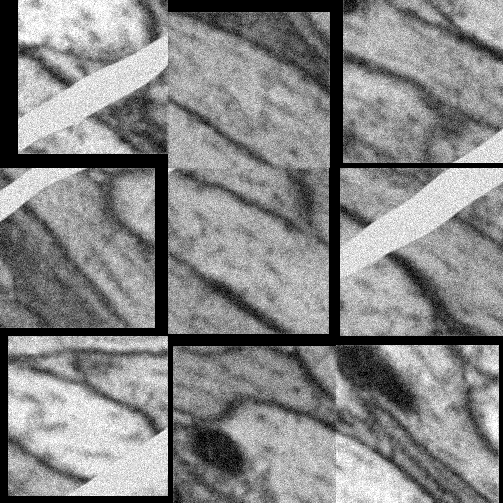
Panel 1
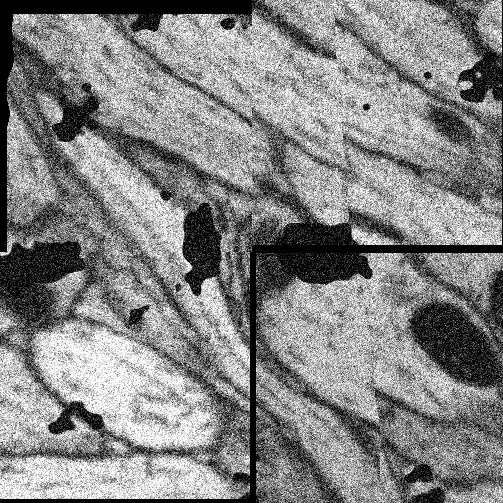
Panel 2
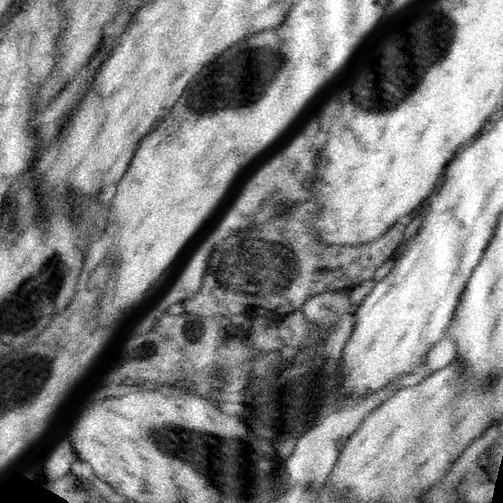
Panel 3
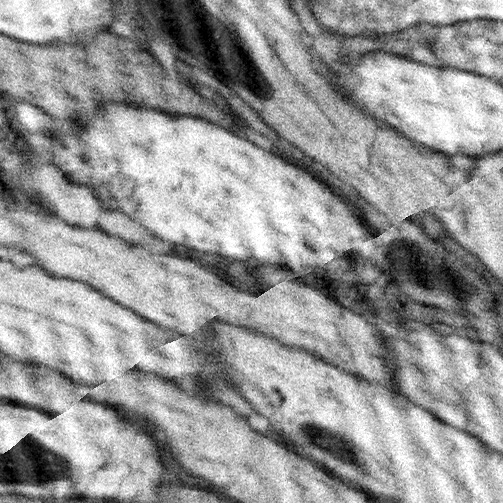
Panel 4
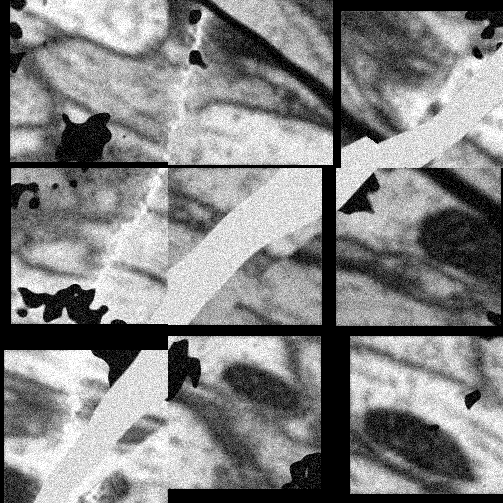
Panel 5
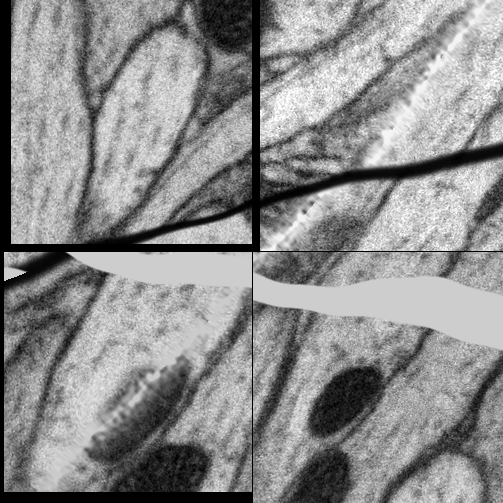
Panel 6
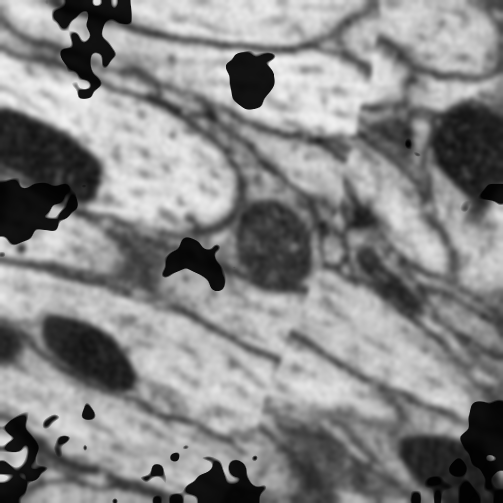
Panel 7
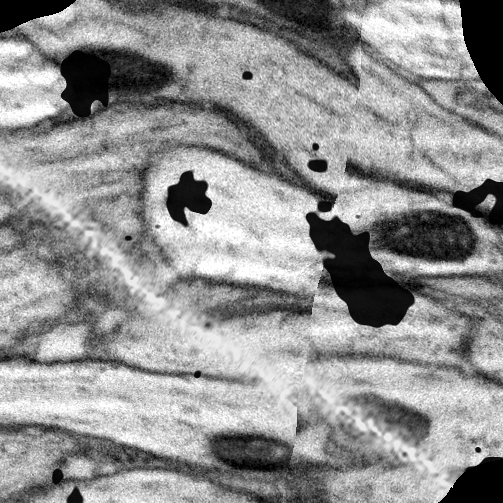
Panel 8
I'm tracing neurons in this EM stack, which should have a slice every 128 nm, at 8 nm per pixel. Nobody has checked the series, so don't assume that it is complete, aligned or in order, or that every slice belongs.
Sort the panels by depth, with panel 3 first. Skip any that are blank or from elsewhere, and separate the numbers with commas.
3, 7, 6, 2, 1, 4, 5, 8

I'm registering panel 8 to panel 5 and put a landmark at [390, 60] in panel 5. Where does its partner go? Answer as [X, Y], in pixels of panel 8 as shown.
[300, 14]

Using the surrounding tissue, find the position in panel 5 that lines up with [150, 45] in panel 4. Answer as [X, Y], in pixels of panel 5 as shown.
[172, 52]

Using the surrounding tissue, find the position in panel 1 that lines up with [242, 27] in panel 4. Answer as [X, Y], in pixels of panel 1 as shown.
[410, 355]

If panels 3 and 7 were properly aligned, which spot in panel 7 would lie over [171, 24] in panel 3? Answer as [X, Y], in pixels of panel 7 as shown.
[59, 425]

